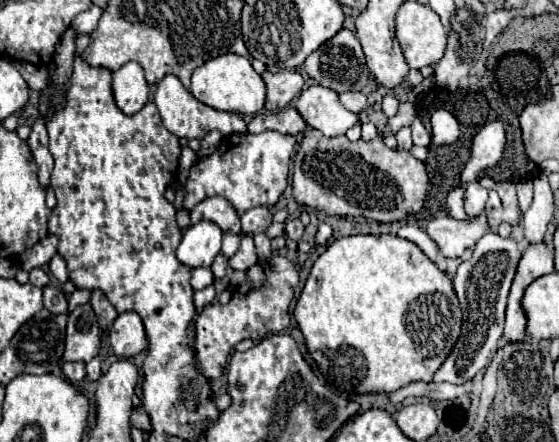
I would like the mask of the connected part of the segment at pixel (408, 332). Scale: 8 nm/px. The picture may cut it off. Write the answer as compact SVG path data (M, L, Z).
M379 234L379 236L345 236L345 238L339 238L335 240L313 264L311 272L309 272L309 278L303 286L303 292L297 300L297 306L295 306L295 318L299 322L299 328L305 336L305 342L307 342L307 348L309 348L309 354L311 358L317 362L319 366L319 372L323 374L323 378L327 380L327 384L339 392L345 392L345 394L367 394L367 392L395 392L399 388L403 388L405 384L411 384L415 380L423 380L423 382L431 382L433 374L441 368L441 364L445 362L445 358L451 354L459 334L461 334L461 306L459 306L459 300L457 300L457 294L453 290L453 284L451 284L451 278L441 272L423 252L417 244L409 242L409 240L403 240L399 236L393 236L393 234Z

